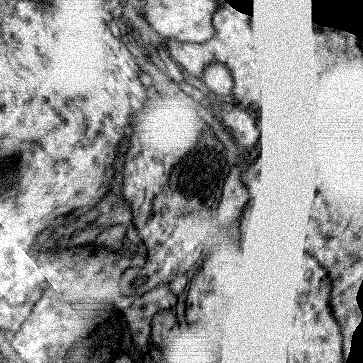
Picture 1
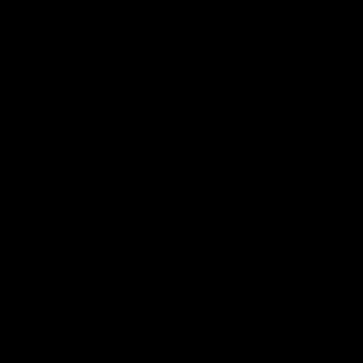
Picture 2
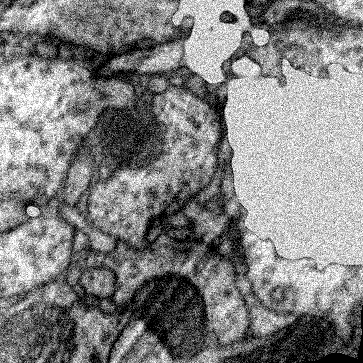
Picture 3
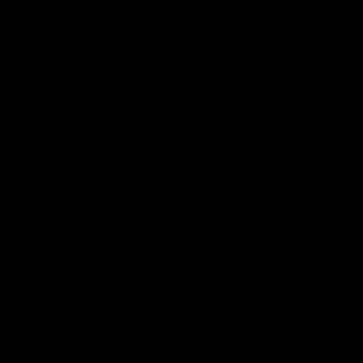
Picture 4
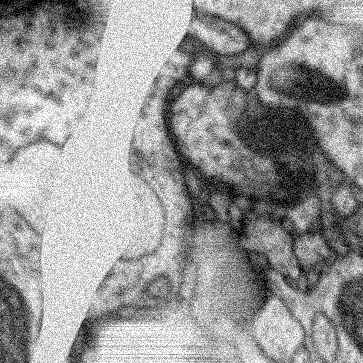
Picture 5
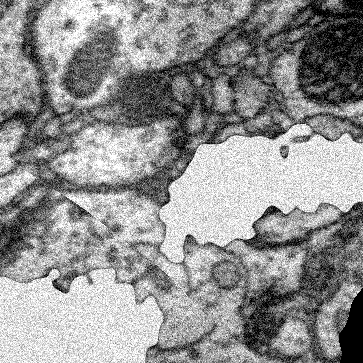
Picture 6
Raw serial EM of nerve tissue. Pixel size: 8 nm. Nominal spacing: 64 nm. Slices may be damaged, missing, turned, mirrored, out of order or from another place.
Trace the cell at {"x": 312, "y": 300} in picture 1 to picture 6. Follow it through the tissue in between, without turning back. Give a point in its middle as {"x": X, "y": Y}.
{"x": 272, "y": 14}

